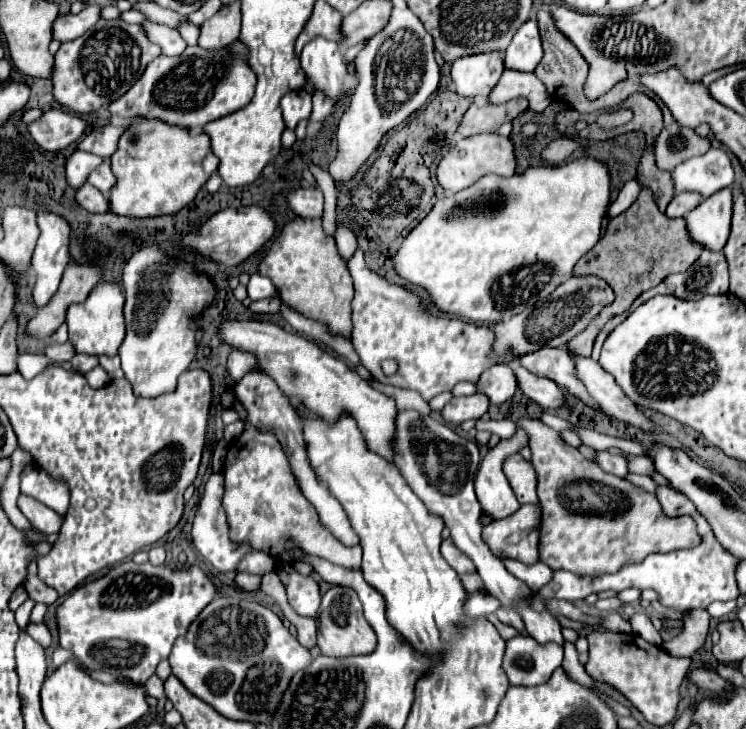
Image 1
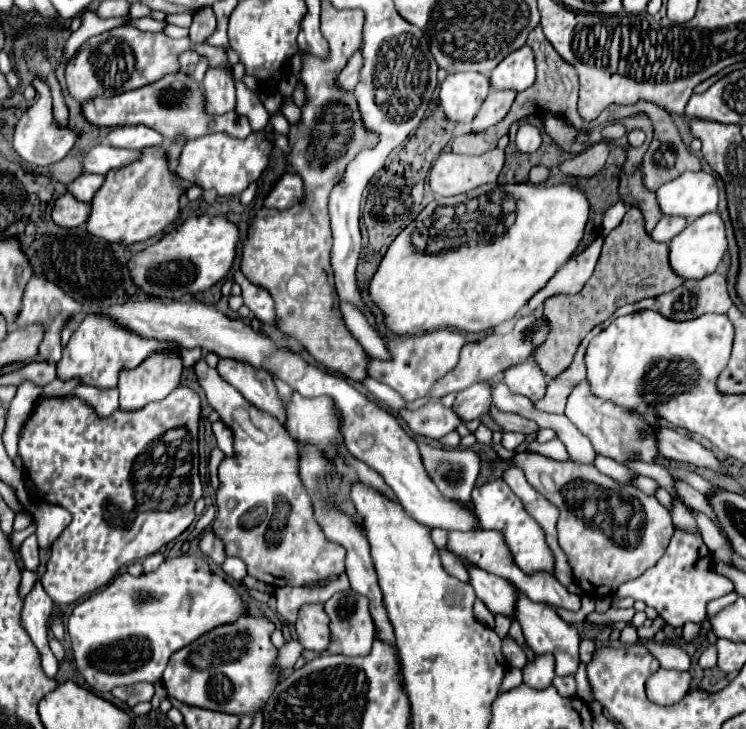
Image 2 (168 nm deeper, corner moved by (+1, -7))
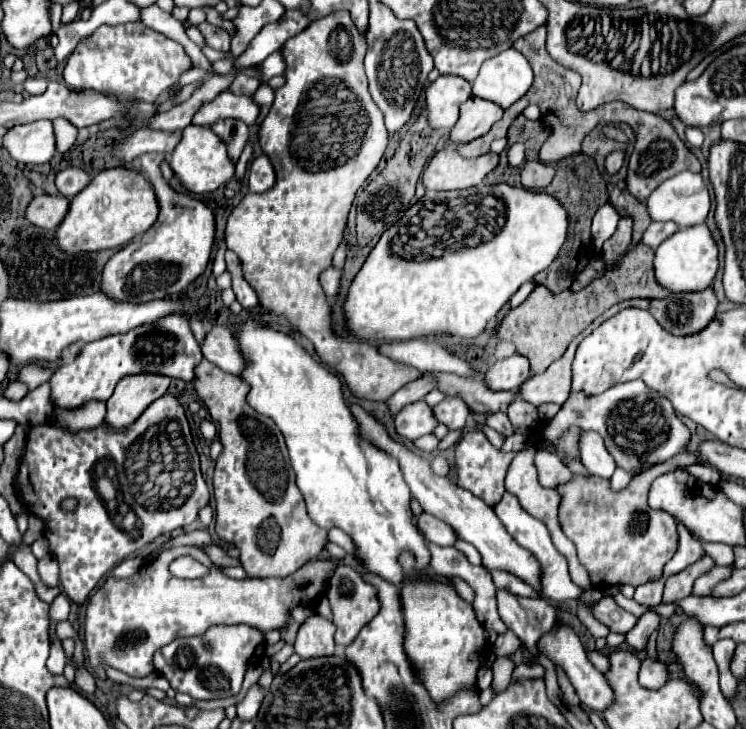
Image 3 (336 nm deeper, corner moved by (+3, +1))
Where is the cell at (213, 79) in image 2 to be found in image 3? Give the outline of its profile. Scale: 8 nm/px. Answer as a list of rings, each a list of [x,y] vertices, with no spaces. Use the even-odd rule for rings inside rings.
[[[222,91],[222,95],[214,99],[214,103],[208,103],[206,107],[202,107],[202,111],[194,115],[192,123],[208,127],[220,119],[238,119],[244,121],[246,125],[254,125],[256,117],[258,117],[258,107],[254,105],[252,99],[234,97],[234,93],[230,91]]]

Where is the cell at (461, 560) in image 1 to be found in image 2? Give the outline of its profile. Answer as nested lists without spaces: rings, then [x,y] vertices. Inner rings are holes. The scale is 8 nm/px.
[[[460,557],[460,563],[466,567],[466,571],[470,575],[470,585],[474,587],[476,597],[480,601],[484,601],[484,605],[492,613],[504,613],[504,615],[512,617],[514,605],[516,605],[514,585],[504,577],[496,577],[492,573],[486,573],[484,569],[472,565],[464,557]]]

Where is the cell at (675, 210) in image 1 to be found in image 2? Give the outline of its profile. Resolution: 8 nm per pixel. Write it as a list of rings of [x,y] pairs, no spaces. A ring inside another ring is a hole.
[[[664,215],[658,225],[654,227],[654,231],[650,233],[652,239],[656,241],[664,241],[668,243],[672,237],[676,237],[682,229],[686,227],[686,219],[684,217],[672,217],[672,215]]]

